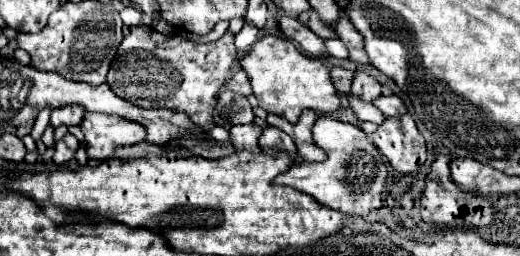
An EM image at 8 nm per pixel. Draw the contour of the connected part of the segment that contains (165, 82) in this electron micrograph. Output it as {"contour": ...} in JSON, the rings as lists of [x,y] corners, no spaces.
{"contour":[[[131,27],[131,33],[117,49],[107,83],[115,95],[133,105],[143,109],[181,111],[193,123],[211,131],[215,127],[211,111],[235,61],[237,49],[233,45],[233,33],[229,31],[215,43],[199,45],[181,35],[161,35],[147,27]]]}

